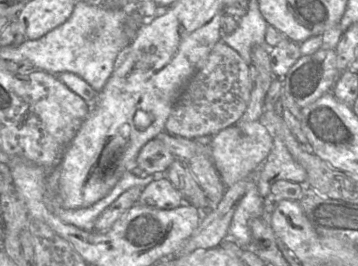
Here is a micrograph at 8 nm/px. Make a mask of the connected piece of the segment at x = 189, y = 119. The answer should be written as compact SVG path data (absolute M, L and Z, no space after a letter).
M219 41L184 86L166 121L165 131L192 140L201 136L214 136L239 123L250 98L249 66L236 51Z

